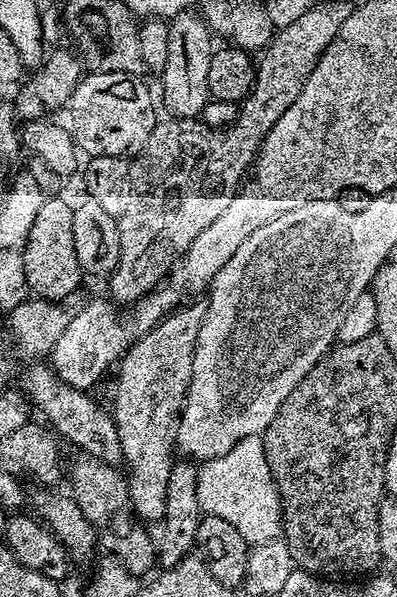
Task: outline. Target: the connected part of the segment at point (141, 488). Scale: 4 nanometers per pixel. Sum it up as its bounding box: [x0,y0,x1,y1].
[110,301,205,521]

